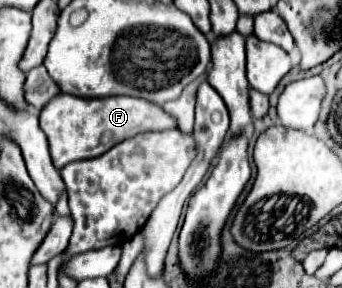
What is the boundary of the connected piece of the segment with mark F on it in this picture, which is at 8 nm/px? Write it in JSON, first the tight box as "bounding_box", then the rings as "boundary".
{"bounding_box":[39,95,175,169],"boundary":[[[75,95],[53,97],[39,113],[39,125],[49,141],[49,153],[55,169],[63,169],[71,161],[99,157],[119,141],[135,137],[143,131],[173,129],[175,119],[161,107],[137,99],[137,97],[105,97],[105,99],[83,99]]]}

